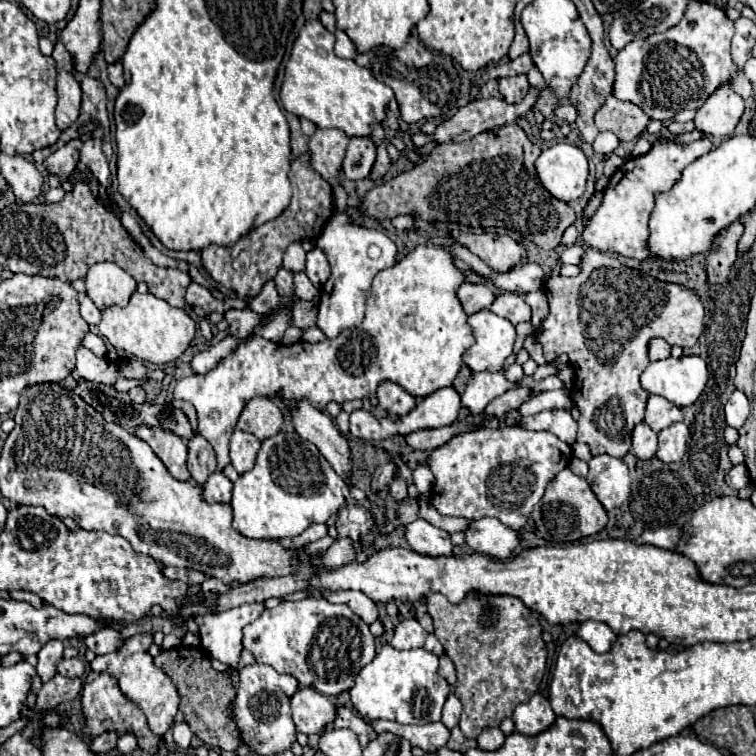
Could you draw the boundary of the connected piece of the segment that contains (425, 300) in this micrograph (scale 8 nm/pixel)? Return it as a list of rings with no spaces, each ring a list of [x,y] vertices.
[[[418,245],[412,253],[400,259],[394,267],[380,271],[374,277],[372,293],[366,303],[366,317],[364,321],[354,327],[342,331],[336,339],[326,339],[322,343],[306,343],[298,341],[294,345],[276,345],[272,341],[262,339],[260,335],[250,337],[250,341],[242,343],[230,357],[226,357],[214,371],[202,375],[192,375],[180,379],[174,389],[176,399],[192,401],[198,411],[198,433],[208,439],[214,447],[218,457],[218,469],[224,469],[230,463],[228,443],[232,429],[236,427],[238,415],[244,405],[254,397],[268,397],[274,399],[282,395],[284,399],[306,399],[318,411],[330,401],[344,403],[352,399],[374,397],[376,389],[384,381],[398,383],[404,387],[412,397],[424,399],[430,393],[452,385],[460,367],[462,367],[462,353],[466,347],[474,343],[474,335],[466,325],[466,313],[456,297],[456,289],[464,281],[464,275],[456,269],[450,251],[442,247],[426,247]]]

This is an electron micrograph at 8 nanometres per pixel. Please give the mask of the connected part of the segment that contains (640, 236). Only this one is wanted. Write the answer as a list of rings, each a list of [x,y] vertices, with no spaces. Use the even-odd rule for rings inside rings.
[[[700,139],[692,143],[672,143],[672,141],[656,141],[652,149],[642,155],[626,161],[612,177],[608,187],[602,193],[602,203],[596,213],[586,221],[582,239],[598,251],[620,253],[624,257],[632,257],[644,261],[650,257],[646,239],[648,239],[648,217],[652,211],[652,193],[670,189],[676,179],[680,179],[682,169],[698,159],[700,155],[714,149],[710,139]]]

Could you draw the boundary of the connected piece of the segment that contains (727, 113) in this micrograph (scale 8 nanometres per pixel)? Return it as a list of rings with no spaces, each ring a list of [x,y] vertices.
[[[722,85],[698,109],[694,123],[696,123],[696,129],[706,135],[726,137],[726,135],[732,135],[742,113],[744,113],[744,99],[736,95],[730,89],[730,85]]]

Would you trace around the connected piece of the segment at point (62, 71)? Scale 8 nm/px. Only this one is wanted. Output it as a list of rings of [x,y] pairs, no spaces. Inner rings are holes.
[[[60,41],[54,45],[52,57],[56,61],[56,93],[58,93],[56,125],[60,131],[64,131],[78,119],[82,91],[72,75],[72,67],[74,67],[72,57]]]

